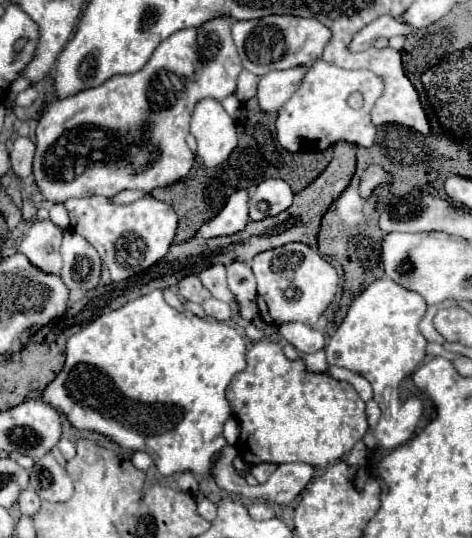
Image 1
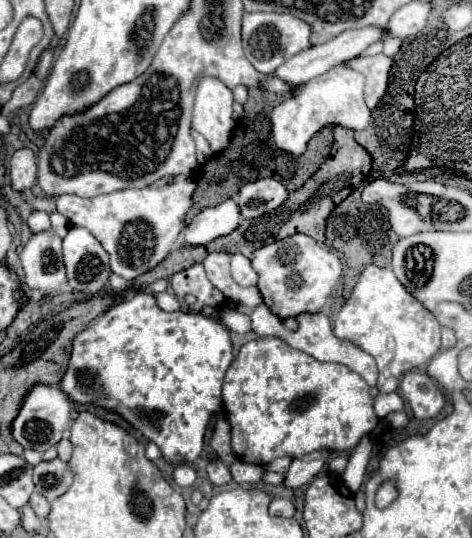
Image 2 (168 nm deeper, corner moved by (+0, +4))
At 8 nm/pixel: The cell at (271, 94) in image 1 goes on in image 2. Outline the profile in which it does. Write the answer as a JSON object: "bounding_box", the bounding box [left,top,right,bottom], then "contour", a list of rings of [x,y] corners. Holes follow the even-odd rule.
{"bounding_box":[276,26,384,86],"contour":[[[364,26],[364,28],[358,28],[358,30],[346,30],[346,32],[342,32],[340,36],[332,38],[330,42],[322,44],[322,46],[312,46],[312,48],[308,48],[308,50],[298,52],[298,54],[292,56],[292,58],[288,58],[288,60],[276,70],[276,76],[278,76],[280,80],[288,82],[290,86],[300,86],[300,84],[304,84],[304,82],[316,78],[318,74],[324,74],[324,72],[330,70],[332,66],[344,64],[346,60],[350,60],[350,58],[354,58],[354,56],[360,56],[370,44],[374,44],[374,42],[378,42],[378,40],[382,40],[382,38],[384,38],[384,28],[380,28],[380,26]]]}

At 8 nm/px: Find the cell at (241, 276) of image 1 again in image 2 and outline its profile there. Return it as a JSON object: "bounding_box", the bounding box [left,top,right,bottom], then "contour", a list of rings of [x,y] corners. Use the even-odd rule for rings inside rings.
{"bounding_box":[232,254,258,286],"contour":[[[242,254],[232,256],[232,278],[240,286],[256,286],[258,282],[258,274],[250,266],[250,260]]]}

